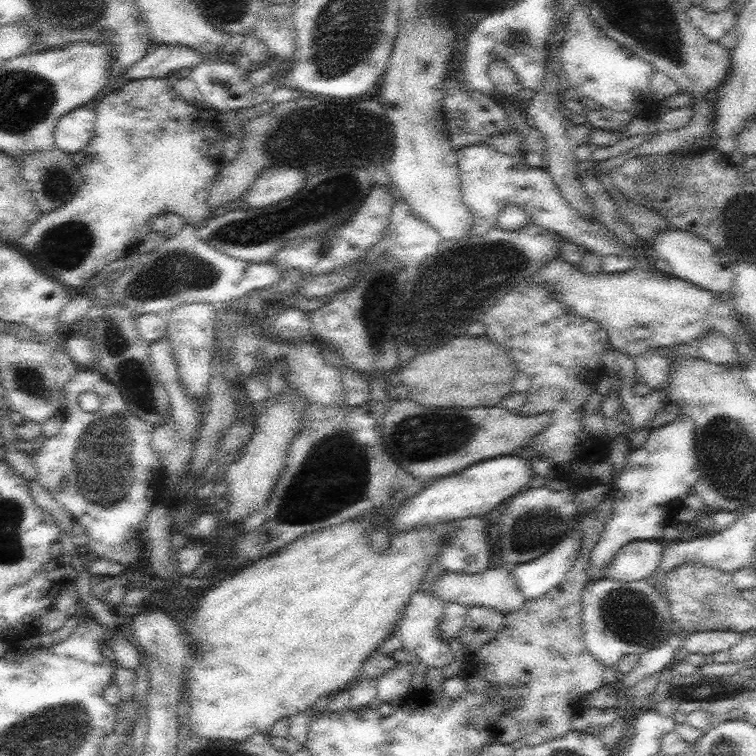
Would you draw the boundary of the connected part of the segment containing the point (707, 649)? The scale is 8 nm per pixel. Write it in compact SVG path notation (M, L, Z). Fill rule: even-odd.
M710 630L684 635L683 647L690 654L700 653L706 657L722 651L728 651L740 642L742 634L732 630Z

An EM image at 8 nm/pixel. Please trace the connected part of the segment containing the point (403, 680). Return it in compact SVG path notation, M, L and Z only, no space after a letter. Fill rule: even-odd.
M399 662L393 671L381 674L377 678L378 702L386 703L392 700L403 701L411 691L410 679L414 674L414 667L406 662Z

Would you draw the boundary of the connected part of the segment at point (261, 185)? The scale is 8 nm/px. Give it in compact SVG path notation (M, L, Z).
M288 165L269 166L264 169L243 197L246 207L260 209L272 207L292 198L306 184L307 176L299 168Z

